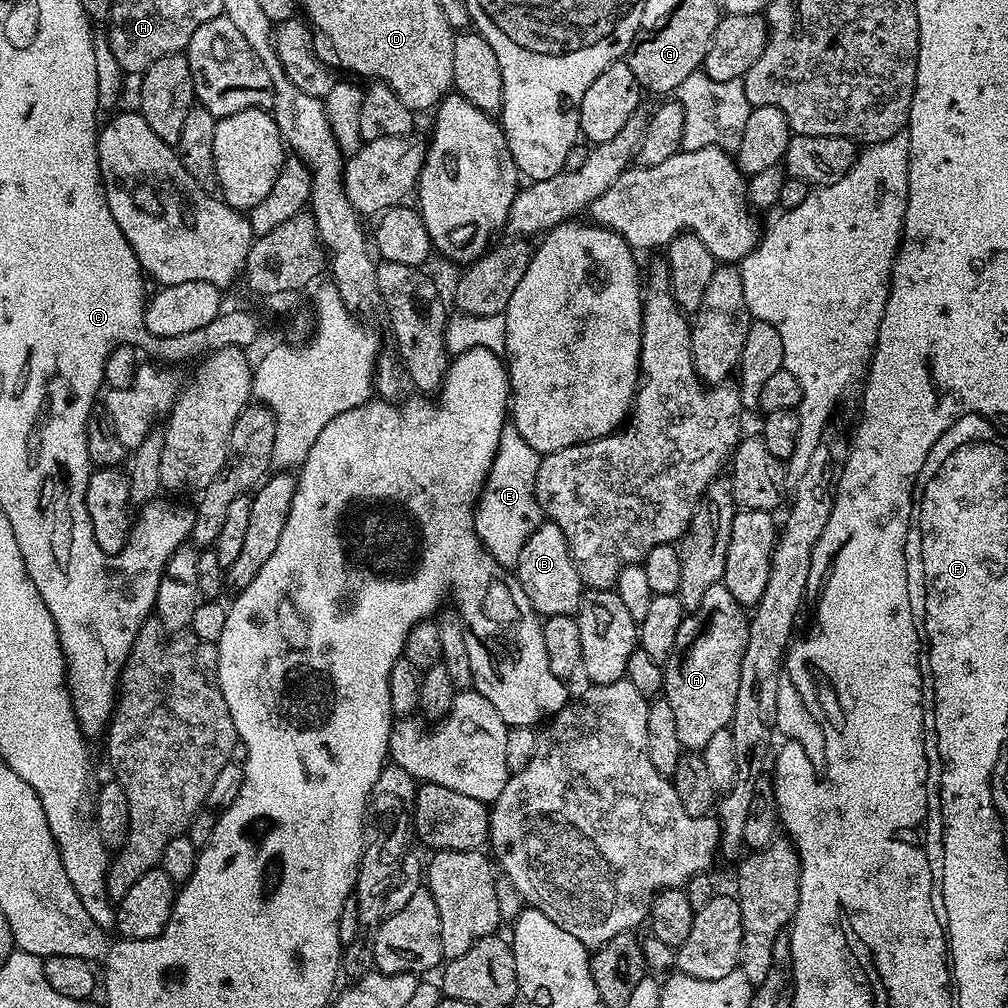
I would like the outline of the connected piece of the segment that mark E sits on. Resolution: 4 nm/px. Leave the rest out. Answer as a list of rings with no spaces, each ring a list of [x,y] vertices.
[[[514,426],[505,427],[484,487],[480,489],[475,510],[476,533],[485,552],[492,555],[503,568],[509,570],[515,569],[518,554],[522,554],[522,546],[526,546],[526,538],[530,538],[532,531],[542,523],[540,504],[536,501],[536,479],[541,459],[541,453],[536,452],[534,446],[530,446],[530,442],[526,442],[526,438],[522,438],[522,434],[518,434]]]

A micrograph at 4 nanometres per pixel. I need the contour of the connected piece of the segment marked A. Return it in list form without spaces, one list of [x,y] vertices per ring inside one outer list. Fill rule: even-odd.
[[[721,582],[706,590],[702,602],[680,624],[676,649],[663,665],[662,696],[674,709],[680,747],[689,753],[703,753],[711,735],[731,725],[742,654],[746,654],[749,619],[745,605],[738,603]]]

